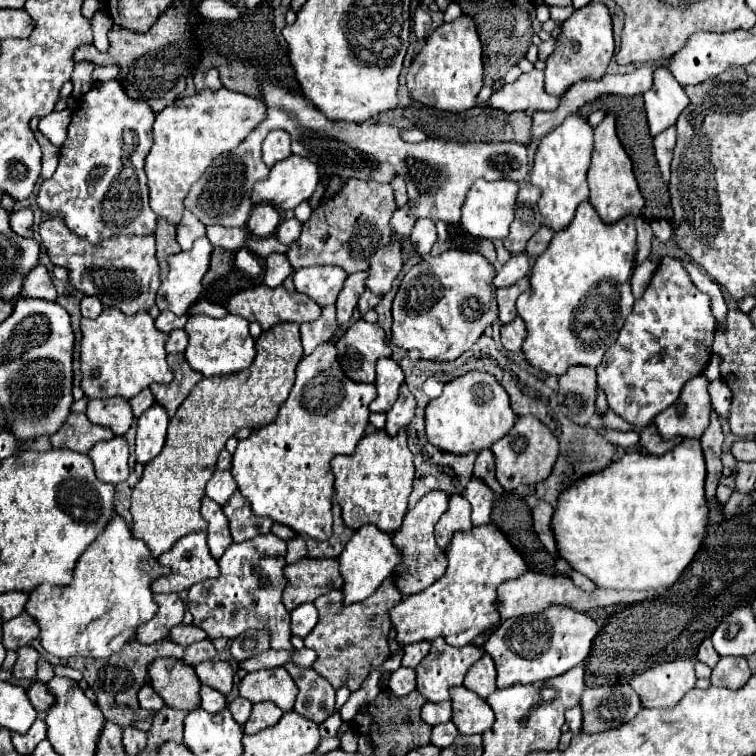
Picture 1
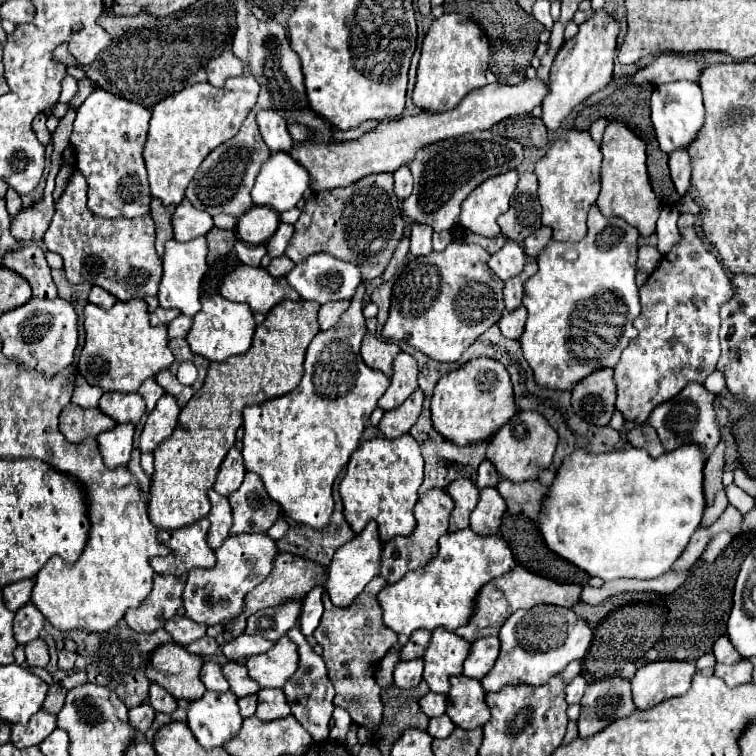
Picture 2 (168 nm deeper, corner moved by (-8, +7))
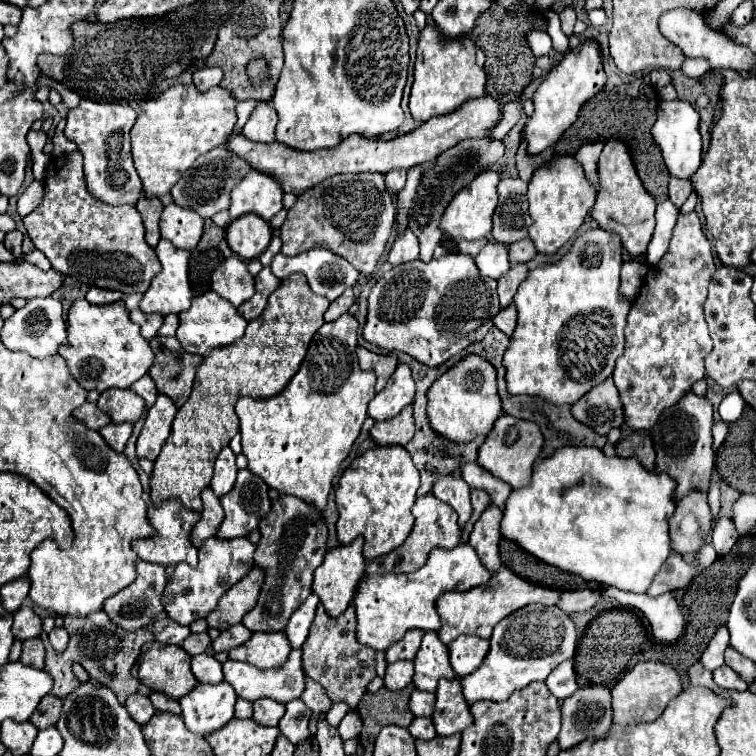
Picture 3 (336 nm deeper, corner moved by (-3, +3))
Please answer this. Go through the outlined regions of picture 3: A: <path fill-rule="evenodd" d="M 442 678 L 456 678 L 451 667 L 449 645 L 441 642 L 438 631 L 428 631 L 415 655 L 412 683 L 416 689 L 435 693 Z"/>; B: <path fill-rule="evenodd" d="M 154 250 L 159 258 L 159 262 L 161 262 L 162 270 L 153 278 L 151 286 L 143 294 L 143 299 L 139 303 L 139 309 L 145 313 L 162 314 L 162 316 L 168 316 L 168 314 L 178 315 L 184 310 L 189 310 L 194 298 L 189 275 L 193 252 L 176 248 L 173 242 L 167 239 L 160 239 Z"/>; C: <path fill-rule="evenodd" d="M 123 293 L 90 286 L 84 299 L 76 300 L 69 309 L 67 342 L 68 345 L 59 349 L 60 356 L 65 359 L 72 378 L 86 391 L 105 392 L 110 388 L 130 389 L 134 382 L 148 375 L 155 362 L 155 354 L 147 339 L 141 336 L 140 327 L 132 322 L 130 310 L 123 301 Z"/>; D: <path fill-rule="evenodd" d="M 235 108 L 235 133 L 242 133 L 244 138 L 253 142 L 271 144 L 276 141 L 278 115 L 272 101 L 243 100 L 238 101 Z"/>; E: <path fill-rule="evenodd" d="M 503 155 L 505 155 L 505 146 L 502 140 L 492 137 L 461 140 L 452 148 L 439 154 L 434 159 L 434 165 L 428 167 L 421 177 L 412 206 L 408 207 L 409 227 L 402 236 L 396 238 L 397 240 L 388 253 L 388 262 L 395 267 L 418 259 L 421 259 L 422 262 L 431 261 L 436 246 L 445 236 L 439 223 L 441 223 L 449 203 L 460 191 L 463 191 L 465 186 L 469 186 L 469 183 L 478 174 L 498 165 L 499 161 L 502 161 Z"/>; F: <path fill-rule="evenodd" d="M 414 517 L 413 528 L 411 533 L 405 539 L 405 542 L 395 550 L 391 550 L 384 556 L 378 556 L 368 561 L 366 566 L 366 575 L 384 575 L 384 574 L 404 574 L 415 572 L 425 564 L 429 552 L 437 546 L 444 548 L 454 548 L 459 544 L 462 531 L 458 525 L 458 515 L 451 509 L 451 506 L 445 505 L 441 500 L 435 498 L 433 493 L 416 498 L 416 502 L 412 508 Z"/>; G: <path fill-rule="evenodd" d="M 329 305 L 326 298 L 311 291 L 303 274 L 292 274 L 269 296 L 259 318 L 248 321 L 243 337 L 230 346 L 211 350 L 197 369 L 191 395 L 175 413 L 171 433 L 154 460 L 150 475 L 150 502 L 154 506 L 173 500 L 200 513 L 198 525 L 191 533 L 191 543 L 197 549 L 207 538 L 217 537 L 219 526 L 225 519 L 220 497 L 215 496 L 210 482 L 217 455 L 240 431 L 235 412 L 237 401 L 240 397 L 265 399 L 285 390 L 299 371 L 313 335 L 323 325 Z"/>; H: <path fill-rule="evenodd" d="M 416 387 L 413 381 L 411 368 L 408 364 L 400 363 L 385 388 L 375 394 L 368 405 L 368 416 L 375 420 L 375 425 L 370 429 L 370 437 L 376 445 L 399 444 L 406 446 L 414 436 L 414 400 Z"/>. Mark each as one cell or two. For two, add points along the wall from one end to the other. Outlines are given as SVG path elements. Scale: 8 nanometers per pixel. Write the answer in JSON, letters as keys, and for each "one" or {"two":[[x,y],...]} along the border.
{"A":"one","B":"one","C":{"two":[[83,299],[97,305],[122,299]]},"D":{"two":[[271,104],[259,103],[250,112],[242,126],[242,132]]},"E":{"two":[[407,229],[418,241],[419,258]]},"F":"one","G":{"two":[[209,487],[207,486],[199,495],[202,502],[202,510],[199,512]]},"H":{"two":[[411,405],[408,404],[392,417],[375,421]]}}

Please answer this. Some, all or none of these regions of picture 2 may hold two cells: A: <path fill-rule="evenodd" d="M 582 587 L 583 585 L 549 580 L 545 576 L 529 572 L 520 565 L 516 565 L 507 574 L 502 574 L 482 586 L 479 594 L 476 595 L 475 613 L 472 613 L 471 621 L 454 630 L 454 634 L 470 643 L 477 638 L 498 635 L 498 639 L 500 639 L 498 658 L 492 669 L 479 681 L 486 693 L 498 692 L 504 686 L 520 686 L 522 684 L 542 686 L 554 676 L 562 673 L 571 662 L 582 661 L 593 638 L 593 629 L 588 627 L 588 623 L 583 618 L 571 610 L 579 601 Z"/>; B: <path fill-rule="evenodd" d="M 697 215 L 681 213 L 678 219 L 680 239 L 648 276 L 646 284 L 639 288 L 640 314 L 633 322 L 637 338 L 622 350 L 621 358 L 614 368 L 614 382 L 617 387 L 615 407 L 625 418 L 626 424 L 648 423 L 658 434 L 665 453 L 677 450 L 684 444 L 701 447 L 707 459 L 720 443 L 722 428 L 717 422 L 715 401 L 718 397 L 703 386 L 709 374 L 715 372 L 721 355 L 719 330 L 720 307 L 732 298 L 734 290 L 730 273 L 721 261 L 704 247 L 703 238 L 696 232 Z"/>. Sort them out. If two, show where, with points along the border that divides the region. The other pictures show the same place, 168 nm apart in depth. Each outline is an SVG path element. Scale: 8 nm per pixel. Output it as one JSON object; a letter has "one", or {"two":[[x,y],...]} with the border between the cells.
{"A":{"two":[[570,609],[551,603],[538,603],[529,608],[518,609],[502,623],[498,634]]},"B":{"two":[[702,384],[699,382],[688,383],[676,395],[660,403],[651,412],[647,422]]}}

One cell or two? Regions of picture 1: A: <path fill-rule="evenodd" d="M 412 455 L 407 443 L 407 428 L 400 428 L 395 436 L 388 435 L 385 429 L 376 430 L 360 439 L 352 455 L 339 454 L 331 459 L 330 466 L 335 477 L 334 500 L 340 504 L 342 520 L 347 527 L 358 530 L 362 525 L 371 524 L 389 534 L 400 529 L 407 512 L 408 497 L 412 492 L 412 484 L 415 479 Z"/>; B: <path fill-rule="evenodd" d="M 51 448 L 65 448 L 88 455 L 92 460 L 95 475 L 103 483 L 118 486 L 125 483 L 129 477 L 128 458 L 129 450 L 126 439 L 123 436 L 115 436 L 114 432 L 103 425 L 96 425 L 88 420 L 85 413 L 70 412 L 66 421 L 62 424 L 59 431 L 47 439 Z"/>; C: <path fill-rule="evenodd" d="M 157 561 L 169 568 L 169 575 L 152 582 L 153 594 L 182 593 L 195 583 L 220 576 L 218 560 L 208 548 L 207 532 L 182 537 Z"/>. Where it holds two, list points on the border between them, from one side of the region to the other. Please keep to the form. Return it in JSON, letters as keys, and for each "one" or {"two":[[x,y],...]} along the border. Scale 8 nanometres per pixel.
{"A":"one","B":{"two":[[114,435],[108,440],[100,440],[87,454]]},"C":"one"}

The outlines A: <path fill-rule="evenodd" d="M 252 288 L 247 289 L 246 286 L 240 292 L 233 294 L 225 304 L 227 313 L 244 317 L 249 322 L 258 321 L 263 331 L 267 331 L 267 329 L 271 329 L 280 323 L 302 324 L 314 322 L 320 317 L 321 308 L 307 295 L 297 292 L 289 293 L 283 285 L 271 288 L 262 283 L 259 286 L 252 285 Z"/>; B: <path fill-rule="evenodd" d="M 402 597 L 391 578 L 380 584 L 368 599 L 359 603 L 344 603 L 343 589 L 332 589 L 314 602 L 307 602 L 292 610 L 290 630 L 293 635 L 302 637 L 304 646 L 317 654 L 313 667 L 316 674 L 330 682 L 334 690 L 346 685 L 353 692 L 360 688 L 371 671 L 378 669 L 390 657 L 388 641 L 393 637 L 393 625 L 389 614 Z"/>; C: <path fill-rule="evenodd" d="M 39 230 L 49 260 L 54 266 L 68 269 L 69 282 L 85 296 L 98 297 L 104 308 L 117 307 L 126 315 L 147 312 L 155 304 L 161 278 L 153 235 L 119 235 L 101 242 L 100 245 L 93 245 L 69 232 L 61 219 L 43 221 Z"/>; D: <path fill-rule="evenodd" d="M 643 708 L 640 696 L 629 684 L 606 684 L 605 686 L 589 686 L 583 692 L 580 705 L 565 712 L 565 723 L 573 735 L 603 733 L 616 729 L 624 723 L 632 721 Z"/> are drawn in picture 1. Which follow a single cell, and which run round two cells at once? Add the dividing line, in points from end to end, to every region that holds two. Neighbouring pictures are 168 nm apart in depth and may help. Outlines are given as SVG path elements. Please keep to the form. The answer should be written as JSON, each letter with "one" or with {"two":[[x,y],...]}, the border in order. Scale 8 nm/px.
{"A":"one","B":{"two":[[314,602],[313,604],[318,615],[317,621],[311,631],[302,637]]},"C":"one","D":{"two":[[580,704],[582,718],[583,731]]}}

